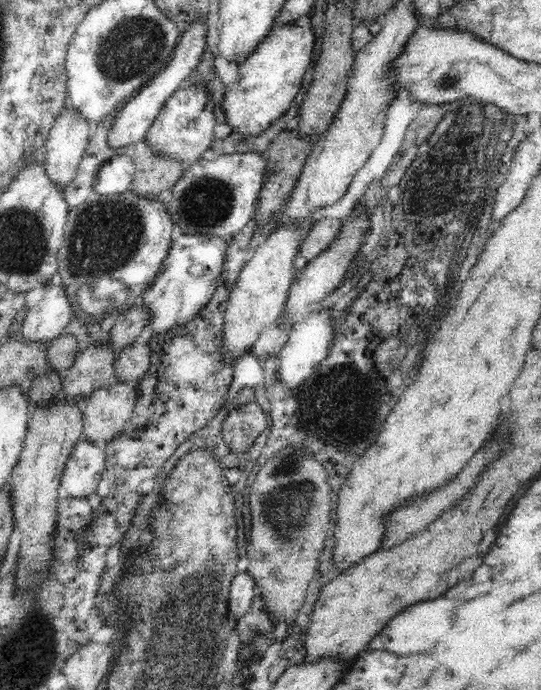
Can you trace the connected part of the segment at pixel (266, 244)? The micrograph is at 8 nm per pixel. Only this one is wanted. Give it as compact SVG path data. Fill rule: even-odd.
M280 225L255 248L252 258L242 267L224 312L224 348L228 360L244 356L268 326L279 322L288 298L294 272L294 256L298 252L311 225L300 229L298 225Z

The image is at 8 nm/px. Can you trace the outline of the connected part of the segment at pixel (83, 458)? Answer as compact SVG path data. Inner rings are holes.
M82 436L65 463L60 490L64 490L69 498L82 499L92 494L105 469L105 456L105 452Z

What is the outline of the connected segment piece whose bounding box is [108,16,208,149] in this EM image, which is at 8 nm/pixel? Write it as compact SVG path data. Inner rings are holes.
M202 16L200 20L196 20L188 26L188 30L185 30L184 34L180 36L181 39L169 63L150 82L131 96L129 101L126 101L118 116L116 116L110 132L108 132L108 145L110 147L114 147L114 149L116 147L126 147L132 145L134 141L146 139L147 130L159 115L160 109L164 106L168 97L187 83L196 65L200 62L202 53L207 50L208 25L205 23L206 20L207 16Z

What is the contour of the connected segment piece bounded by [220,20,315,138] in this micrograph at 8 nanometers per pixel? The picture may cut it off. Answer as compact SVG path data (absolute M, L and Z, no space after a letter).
M307 20L274 27L242 65L238 66L234 82L227 84L220 108L224 111L230 130L250 138L264 132L268 126L290 108L294 96L300 92L302 76L312 62L315 36Z

